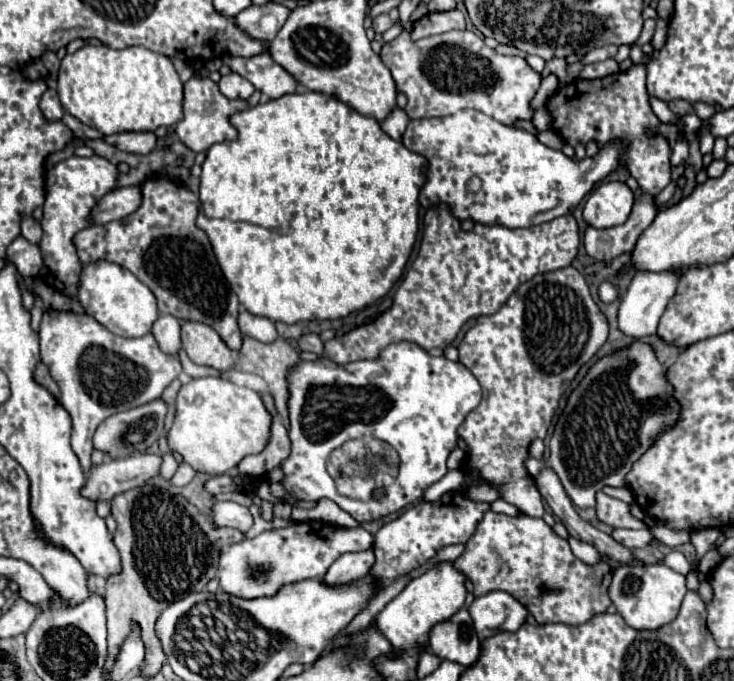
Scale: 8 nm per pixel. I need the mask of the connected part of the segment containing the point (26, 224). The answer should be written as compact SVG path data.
M22 215L20 229L22 229L22 235L24 235L26 239L30 239L32 243L38 243L38 241L40 241L40 237L42 237L40 223L38 223L32 215Z

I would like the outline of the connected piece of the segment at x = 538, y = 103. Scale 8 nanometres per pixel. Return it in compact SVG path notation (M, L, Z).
M550 74L542 80L542 83L532 100L532 108L534 110L544 106L547 100L558 90L558 78L554 74Z

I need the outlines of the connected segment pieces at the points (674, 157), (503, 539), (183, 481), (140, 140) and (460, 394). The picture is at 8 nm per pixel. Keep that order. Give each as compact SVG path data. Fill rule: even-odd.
M676 143L672 147L672 155L670 155L670 165L672 169L678 167L678 165L684 165L688 159L688 145L686 143Z
M486 511L476 533L466 541L462 555L454 567L474 583L474 595L494 589L510 593L520 601L538 623L580 625L612 603L608 587L612 583L612 567L606 559L596 565L582 563L570 549L568 541L558 537L542 519L528 515L508 517Z
M183 463L178 465L178 469L176 471L176 475L170 479L174 485L178 485L178 487L184 487L184 485L188 485L190 481L192 481L192 477L196 475L196 471L188 465L188 463Z
M114 133L114 135L104 135L104 141L118 147L120 151L140 153L140 155L146 155L156 147L154 133Z
M410 341L388 345L386 349L380 351L376 359L352 361L346 365L338 365L326 357L320 357L316 361L300 361L296 367L292 367L286 373L286 381L288 381L288 393L290 393L288 397L288 413L290 413L288 435L292 441L292 449L290 449L290 455L280 463L280 469L284 473L284 479L280 481L282 487L296 501L318 503L320 499L330 499L342 511L350 513L360 523L398 513L406 505L418 501L432 483L436 483L438 479L446 475L448 471L446 459L458 441L456 431L466 419L466 415L482 399L482 388L470 369L466 369L462 363L448 361L446 357L432 357L428 355L426 349ZM368 437L378 437L390 443L398 451L400 473L388 489L384 489L382 493L376 493L370 501L356 501L356 499L342 497L336 493L334 481L326 471L326 461L330 457L330 451L334 451L336 447L340 447L342 443L350 439L368 439Z

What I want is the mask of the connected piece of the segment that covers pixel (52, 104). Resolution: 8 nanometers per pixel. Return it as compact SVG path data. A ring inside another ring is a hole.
M48 89L42 99L40 99L40 109L42 109L42 115L46 121L60 121L62 115L64 115L64 109L60 105L60 99L58 99L58 93L54 89Z

